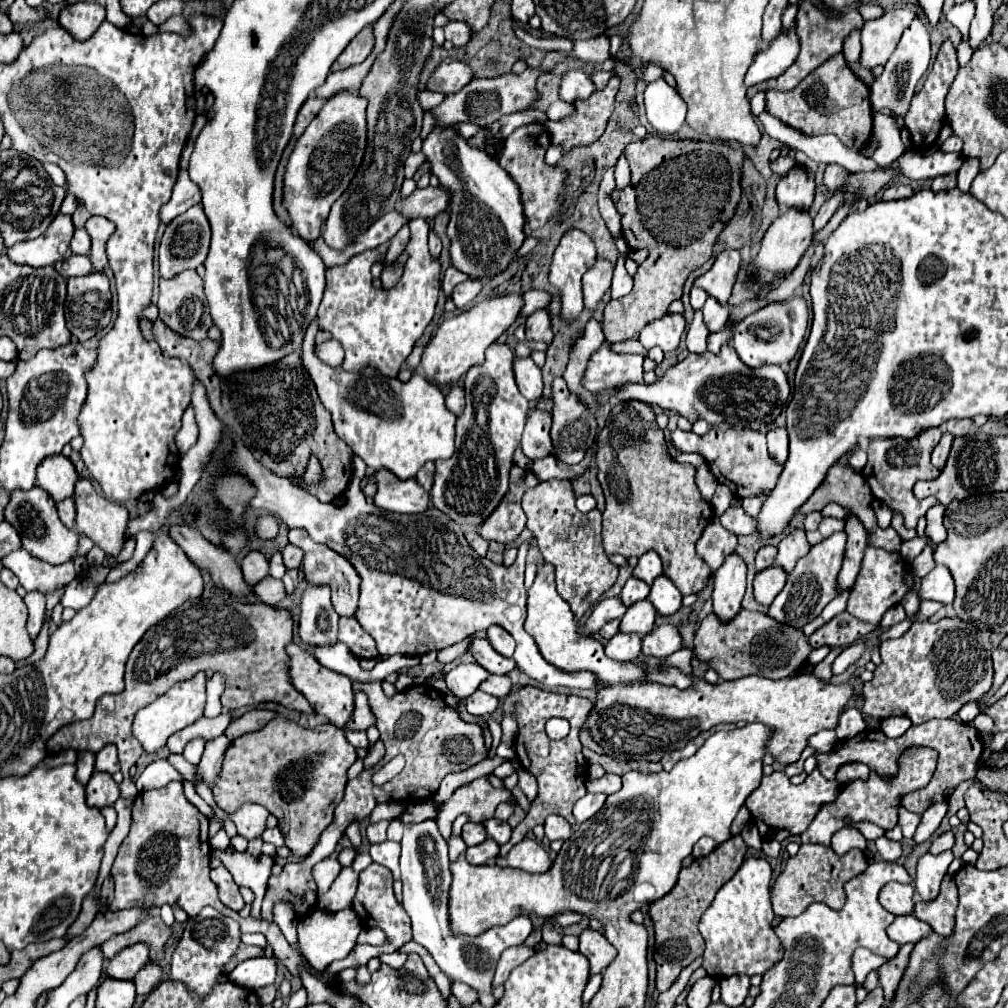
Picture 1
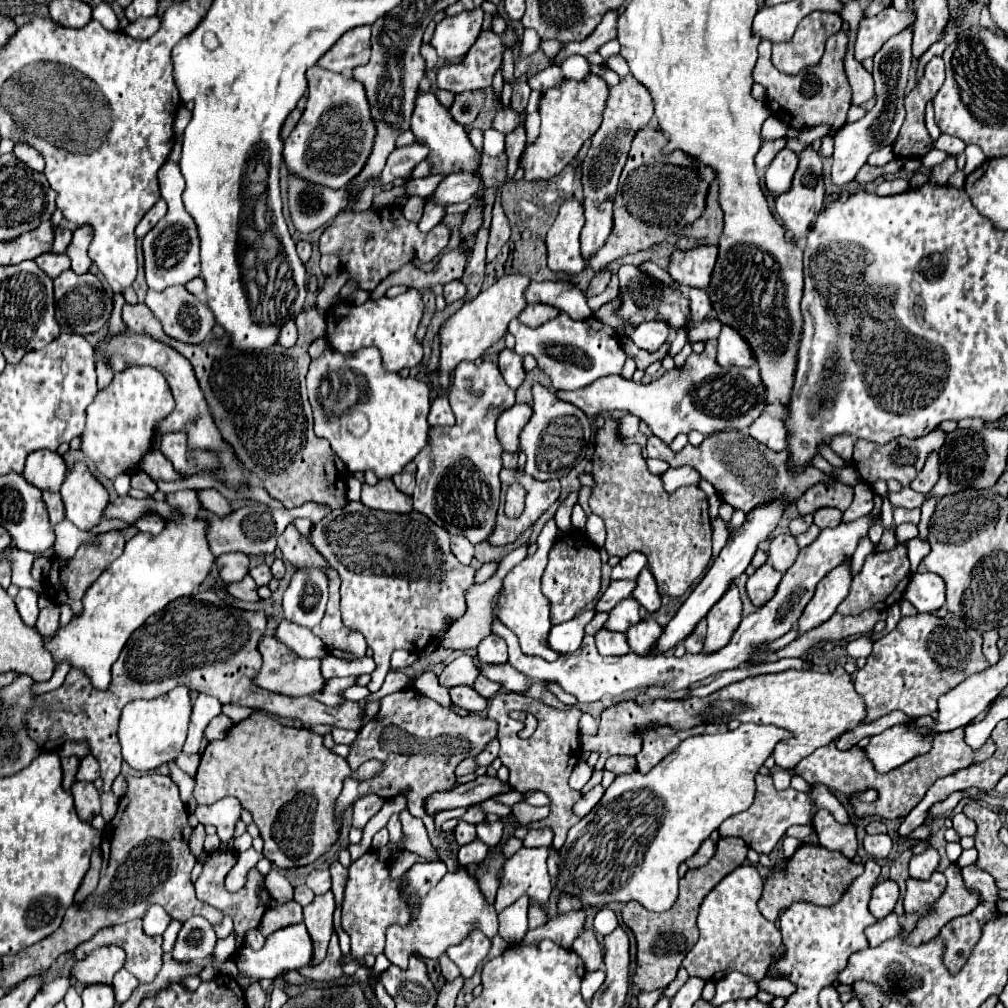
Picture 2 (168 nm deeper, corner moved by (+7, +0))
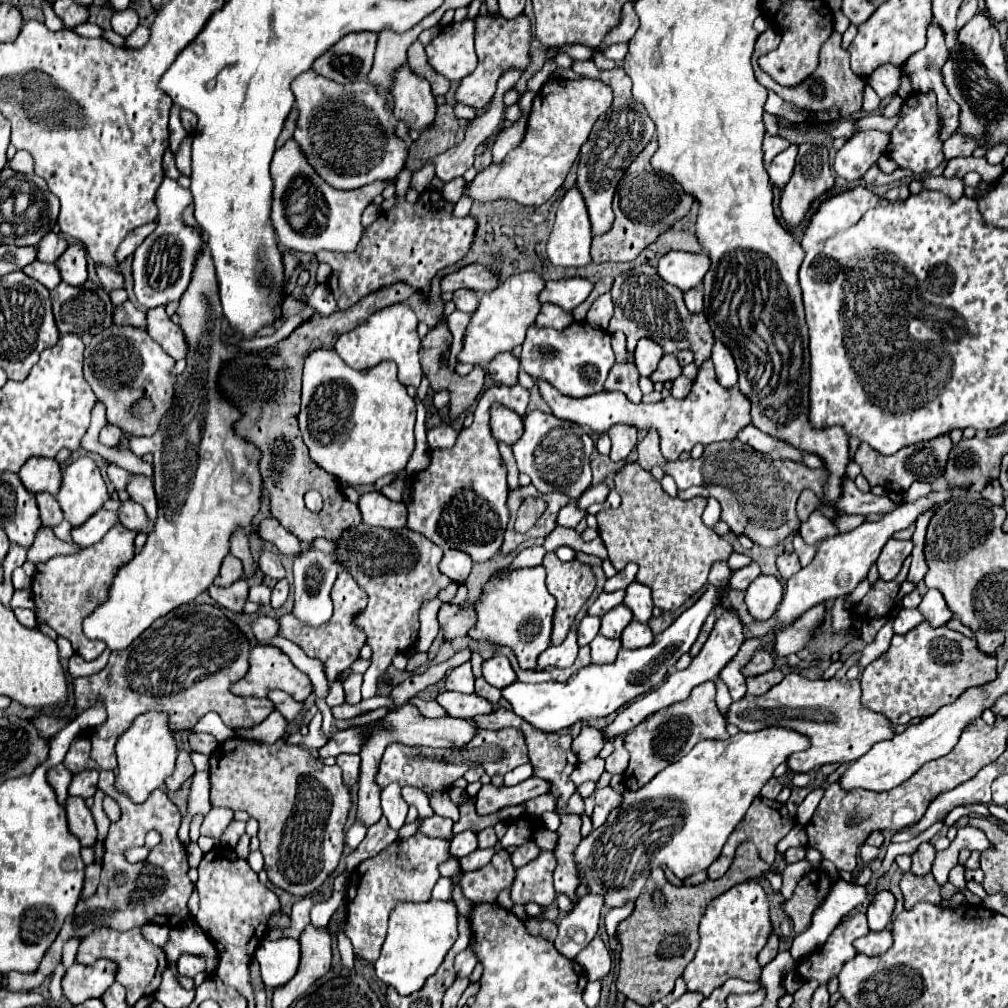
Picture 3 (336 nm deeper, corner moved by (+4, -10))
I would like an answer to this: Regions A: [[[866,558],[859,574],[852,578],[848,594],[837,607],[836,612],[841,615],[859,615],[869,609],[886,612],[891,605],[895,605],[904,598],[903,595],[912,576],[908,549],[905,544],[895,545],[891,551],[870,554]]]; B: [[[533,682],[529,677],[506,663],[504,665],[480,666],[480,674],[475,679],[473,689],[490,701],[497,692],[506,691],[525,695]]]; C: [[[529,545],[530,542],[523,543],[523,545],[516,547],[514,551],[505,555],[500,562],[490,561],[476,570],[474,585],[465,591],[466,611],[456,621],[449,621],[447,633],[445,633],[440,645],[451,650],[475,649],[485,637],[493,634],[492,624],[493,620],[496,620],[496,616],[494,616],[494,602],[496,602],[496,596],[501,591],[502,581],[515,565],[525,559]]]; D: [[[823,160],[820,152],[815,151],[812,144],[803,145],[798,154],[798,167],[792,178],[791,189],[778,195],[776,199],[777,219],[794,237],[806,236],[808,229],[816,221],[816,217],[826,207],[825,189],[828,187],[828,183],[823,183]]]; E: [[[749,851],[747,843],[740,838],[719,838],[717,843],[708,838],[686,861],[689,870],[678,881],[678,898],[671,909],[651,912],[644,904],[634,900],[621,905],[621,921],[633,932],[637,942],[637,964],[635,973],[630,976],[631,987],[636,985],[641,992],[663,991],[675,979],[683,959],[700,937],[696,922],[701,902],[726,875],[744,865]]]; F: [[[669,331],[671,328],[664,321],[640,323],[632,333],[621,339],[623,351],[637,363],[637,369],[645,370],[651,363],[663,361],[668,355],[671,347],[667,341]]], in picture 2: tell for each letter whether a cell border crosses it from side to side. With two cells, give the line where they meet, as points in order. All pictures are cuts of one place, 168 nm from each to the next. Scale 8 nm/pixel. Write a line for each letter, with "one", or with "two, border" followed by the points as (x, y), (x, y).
A: one
B: two, border (480, 674), (482, 673), (489, 679), (494, 680), (502, 690)
C: two, border (499, 562), (491, 576), (478, 584), (474, 584)
D: one
E: two, border (716, 843), (714, 854), (704, 865), (689, 869)
F: two, border (628, 335), (637, 346), (649, 352), (655, 351), (667, 341)

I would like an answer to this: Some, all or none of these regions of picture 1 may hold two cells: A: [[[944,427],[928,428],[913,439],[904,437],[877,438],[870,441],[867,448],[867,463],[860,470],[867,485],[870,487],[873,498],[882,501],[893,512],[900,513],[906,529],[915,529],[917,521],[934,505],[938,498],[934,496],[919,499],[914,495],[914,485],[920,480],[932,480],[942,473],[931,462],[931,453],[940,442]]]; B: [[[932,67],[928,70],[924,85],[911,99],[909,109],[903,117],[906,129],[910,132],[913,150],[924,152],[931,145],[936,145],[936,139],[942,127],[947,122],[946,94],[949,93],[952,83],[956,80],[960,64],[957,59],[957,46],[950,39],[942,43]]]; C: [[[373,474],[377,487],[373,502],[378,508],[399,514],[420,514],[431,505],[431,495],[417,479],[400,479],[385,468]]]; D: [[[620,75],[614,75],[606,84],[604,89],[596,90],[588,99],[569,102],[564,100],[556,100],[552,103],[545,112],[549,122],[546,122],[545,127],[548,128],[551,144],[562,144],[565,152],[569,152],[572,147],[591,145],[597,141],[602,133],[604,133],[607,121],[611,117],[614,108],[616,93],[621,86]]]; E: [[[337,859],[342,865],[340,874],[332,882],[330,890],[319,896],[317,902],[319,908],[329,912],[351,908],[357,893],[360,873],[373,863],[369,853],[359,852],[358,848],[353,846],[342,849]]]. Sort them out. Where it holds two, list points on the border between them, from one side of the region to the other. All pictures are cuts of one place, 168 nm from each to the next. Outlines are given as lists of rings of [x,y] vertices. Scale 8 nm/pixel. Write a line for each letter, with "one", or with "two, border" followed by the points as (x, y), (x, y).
A: one
B: one
C: one
D: two, border (574, 102), (575, 110), (571, 114), (559, 120), (552, 119), (549, 121)
E: two, border (359, 852), (348, 866), (342, 868)

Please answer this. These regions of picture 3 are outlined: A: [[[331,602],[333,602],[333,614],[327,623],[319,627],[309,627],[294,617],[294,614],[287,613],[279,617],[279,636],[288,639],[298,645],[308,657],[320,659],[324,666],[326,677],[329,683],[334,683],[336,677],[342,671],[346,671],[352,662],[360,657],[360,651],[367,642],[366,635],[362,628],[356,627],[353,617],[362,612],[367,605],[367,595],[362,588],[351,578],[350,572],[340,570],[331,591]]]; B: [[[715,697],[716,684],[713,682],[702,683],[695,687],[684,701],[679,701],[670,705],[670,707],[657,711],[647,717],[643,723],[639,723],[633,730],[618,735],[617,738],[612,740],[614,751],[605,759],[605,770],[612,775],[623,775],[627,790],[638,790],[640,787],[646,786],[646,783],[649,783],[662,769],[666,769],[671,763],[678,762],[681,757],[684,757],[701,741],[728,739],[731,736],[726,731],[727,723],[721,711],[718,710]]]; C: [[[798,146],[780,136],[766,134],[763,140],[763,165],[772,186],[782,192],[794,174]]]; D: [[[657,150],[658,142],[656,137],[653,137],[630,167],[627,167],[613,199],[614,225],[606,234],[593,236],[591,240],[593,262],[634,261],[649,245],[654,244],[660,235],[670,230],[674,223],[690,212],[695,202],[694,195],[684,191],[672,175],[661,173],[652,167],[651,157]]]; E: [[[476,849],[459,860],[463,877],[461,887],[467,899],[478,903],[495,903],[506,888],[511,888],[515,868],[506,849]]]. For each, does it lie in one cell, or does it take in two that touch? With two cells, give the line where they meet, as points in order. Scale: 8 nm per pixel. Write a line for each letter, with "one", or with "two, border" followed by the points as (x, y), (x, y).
A: one
B: two, border (629, 732), (623, 740), (623, 746), (628, 753), (628, 764), (623, 774)
C: two, border (790, 144), (769, 163), (768, 167)
D: one
E: two, border (496, 851), (483, 866), (463, 873)

